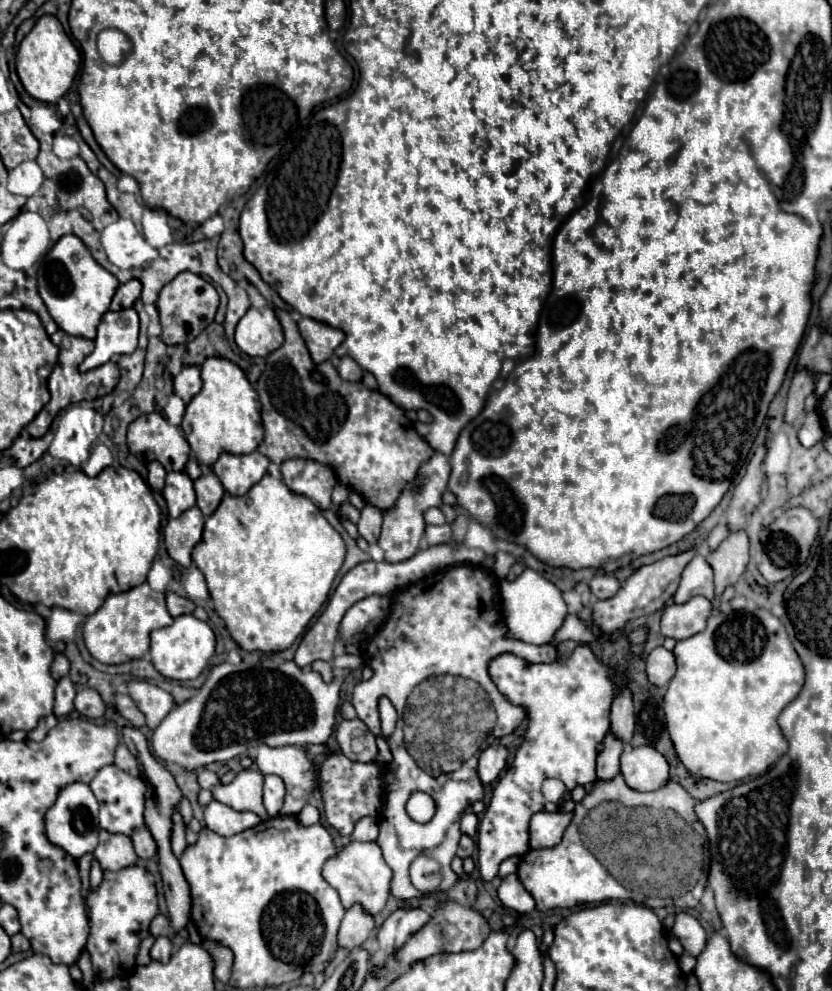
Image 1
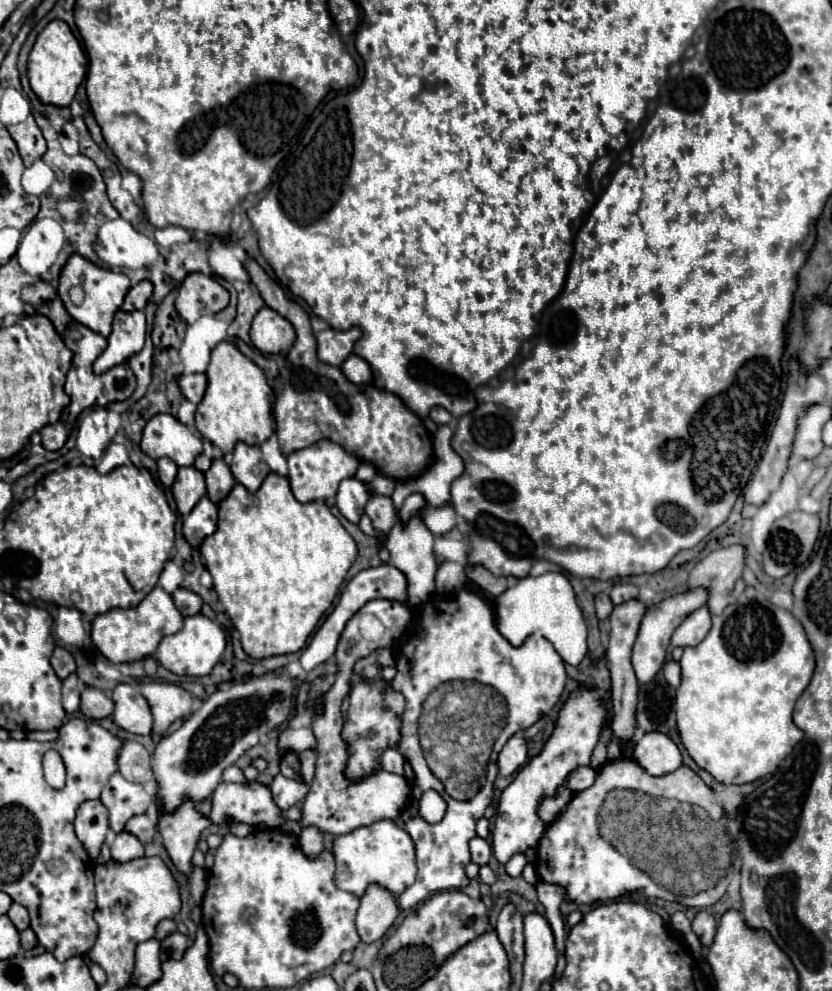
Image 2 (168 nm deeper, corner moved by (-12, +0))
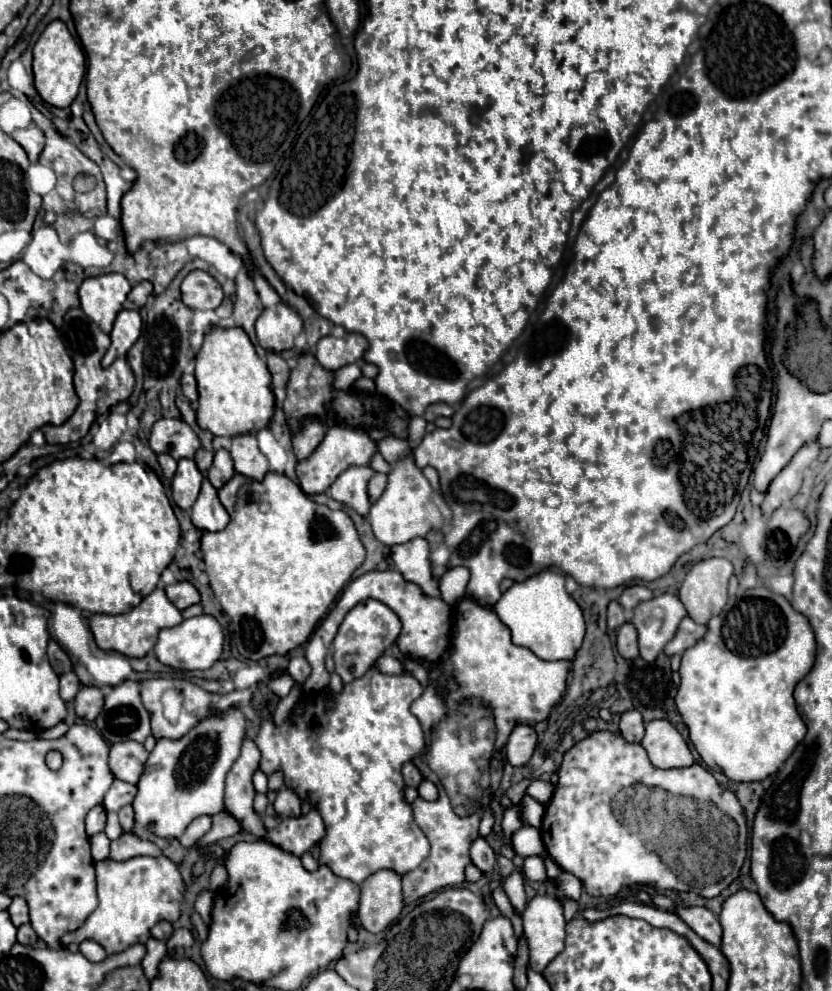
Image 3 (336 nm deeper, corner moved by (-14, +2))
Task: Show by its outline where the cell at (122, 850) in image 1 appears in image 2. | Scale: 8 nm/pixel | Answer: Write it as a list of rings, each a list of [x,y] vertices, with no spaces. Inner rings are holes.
[[[130,832],[116,834],[110,850],[112,850],[112,858],[116,862],[130,862],[130,860],[136,860],[136,858],[144,856],[142,842],[134,834],[130,834]]]

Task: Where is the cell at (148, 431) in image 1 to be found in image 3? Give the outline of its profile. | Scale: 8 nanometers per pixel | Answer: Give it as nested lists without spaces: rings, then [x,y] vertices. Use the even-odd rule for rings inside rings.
[[[162,418],[152,426],[150,432],[150,448],[156,454],[170,454],[174,460],[194,458],[200,448],[200,440],[194,430],[180,418]]]

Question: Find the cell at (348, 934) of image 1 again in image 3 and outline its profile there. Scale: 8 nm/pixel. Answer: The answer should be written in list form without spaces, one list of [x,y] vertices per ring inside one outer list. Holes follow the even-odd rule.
[[[378,870],[360,884],[358,920],[368,932],[382,932],[402,908],[400,876],[394,870]]]

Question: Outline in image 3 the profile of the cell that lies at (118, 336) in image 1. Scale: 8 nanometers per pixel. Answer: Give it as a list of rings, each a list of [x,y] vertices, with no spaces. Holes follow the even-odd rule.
[[[120,310],[114,322],[114,328],[110,332],[112,344],[106,352],[106,356],[102,358],[102,366],[108,368],[116,358],[124,358],[126,352],[130,350],[130,346],[138,340],[140,336],[140,328],[142,328],[142,318],[136,310]]]

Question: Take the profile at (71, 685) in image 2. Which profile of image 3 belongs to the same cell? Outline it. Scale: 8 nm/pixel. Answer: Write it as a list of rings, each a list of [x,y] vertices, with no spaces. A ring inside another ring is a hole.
[[[66,672],[66,674],[60,676],[60,696],[62,696],[62,700],[72,702],[78,690],[80,690],[80,680],[74,672]]]

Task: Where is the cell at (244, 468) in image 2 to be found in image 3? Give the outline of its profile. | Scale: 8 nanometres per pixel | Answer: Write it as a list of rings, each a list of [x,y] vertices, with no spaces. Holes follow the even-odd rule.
[[[254,434],[234,436],[230,454],[234,460],[234,470],[242,476],[262,480],[264,474],[268,472],[268,460],[260,454]]]

